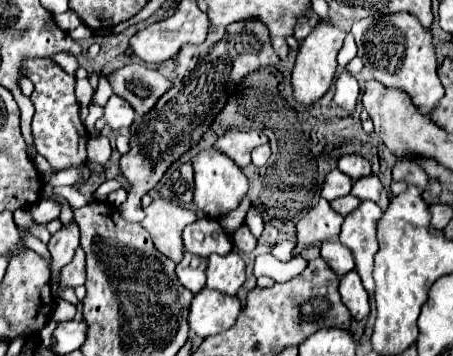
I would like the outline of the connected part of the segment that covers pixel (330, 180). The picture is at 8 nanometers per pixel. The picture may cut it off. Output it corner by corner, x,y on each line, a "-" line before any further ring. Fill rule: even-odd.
331,170
327,176
325,176
325,182
323,182
323,190
321,190
321,196
325,200
335,200
335,198
341,198
341,196
347,196
351,192
351,184
353,180
343,174
341,170

